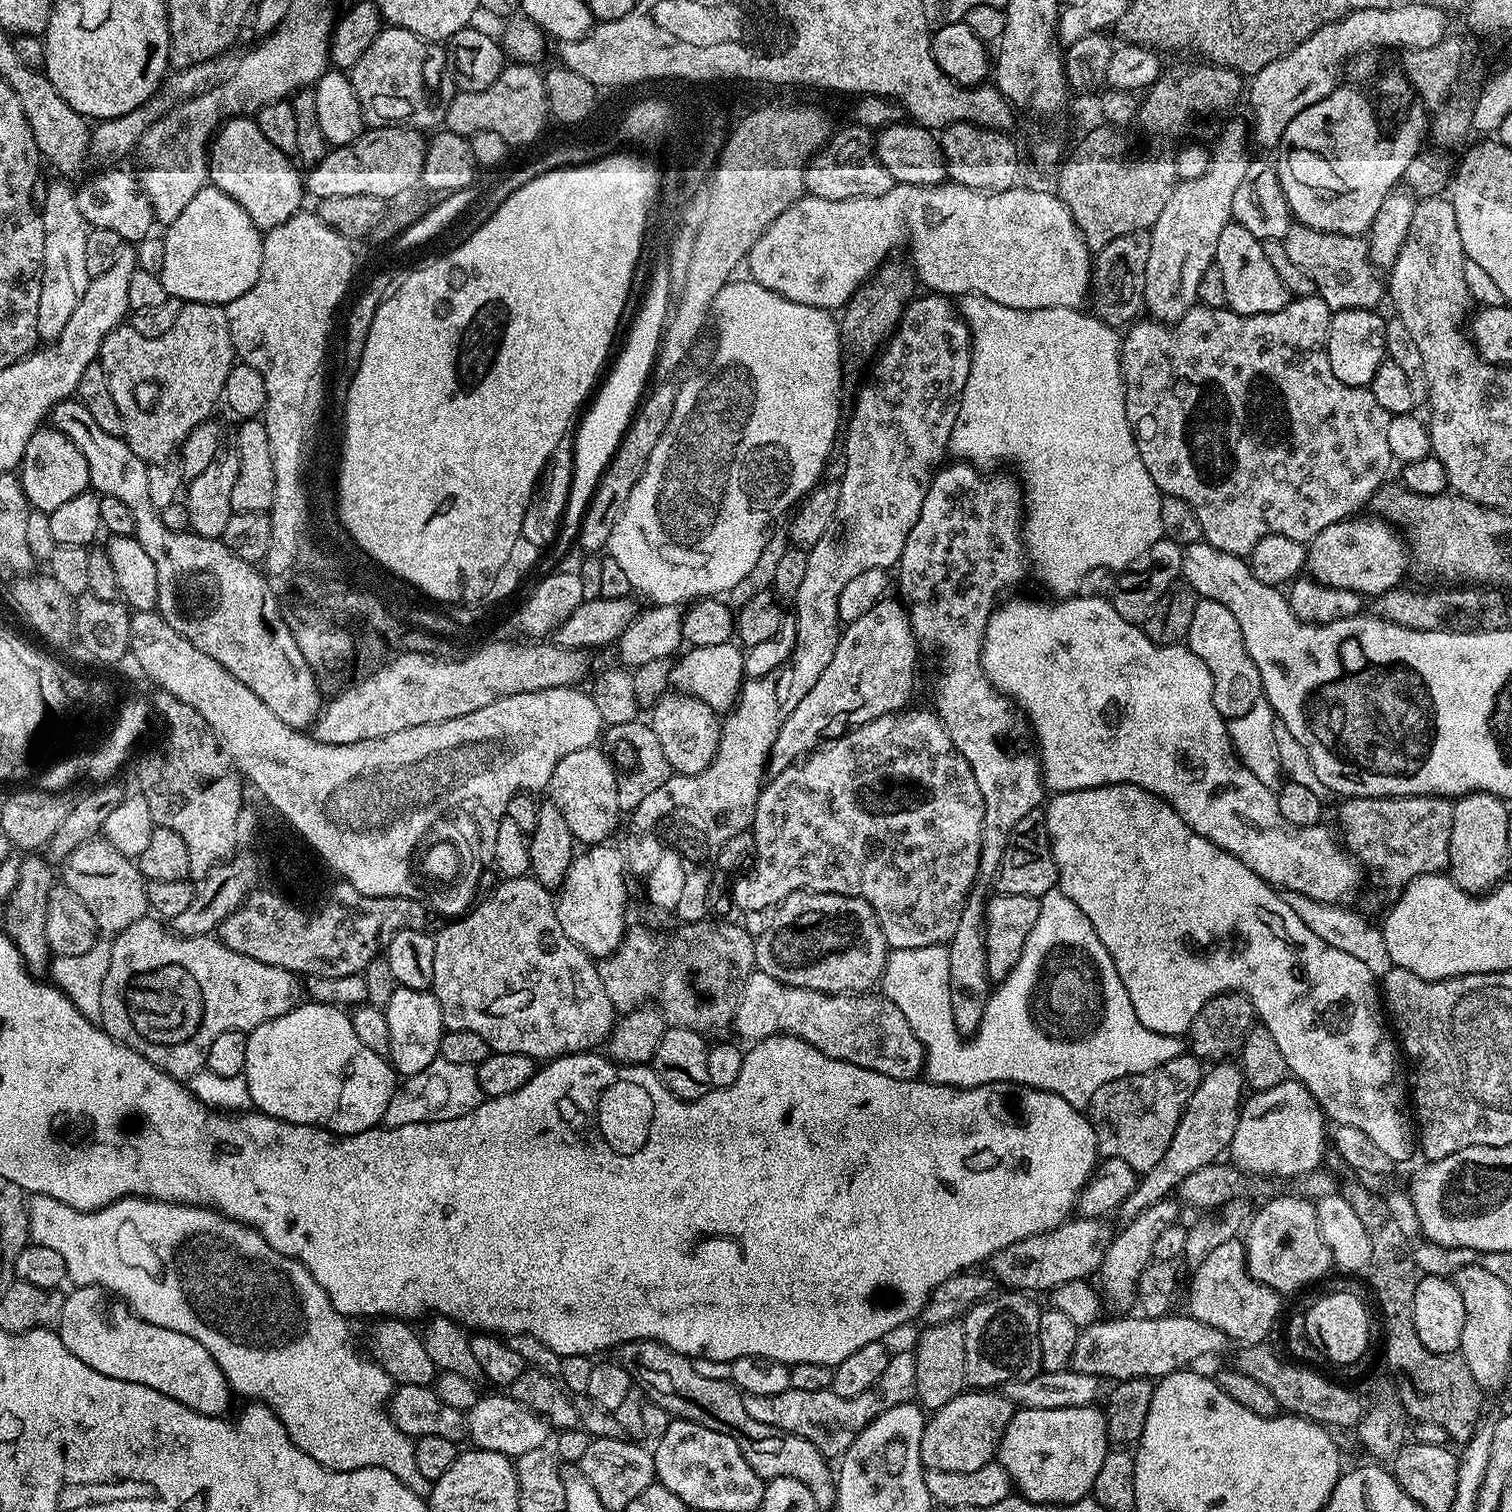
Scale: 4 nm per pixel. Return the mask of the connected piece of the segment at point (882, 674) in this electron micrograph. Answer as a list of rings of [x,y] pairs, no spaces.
[[[899,599],[880,600],[862,618],[847,624],[840,633],[830,666],[822,670],[822,678],[814,682],[810,694],[794,706],[794,714],[782,722],[782,730],[778,730],[778,738],[768,755],[767,771],[772,776],[782,774],[782,770],[815,752],[823,740],[837,740],[865,720],[899,713],[912,696],[916,648],[918,641],[912,633],[908,610]]]

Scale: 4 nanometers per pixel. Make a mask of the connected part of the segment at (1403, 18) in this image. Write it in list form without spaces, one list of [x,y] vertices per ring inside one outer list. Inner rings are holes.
[[[1427,2],[1404,4],[1391,8],[1352,8],[1341,20],[1322,26],[1306,42],[1290,50],[1282,58],[1262,66],[1254,73],[1246,92],[1248,104],[1252,107],[1250,132],[1264,148],[1275,149],[1286,126],[1306,106],[1322,102],[1338,87],[1336,68],[1343,69],[1352,56],[1369,50],[1404,48],[1413,50],[1434,46],[1449,35],[1445,9],[1435,8]]]

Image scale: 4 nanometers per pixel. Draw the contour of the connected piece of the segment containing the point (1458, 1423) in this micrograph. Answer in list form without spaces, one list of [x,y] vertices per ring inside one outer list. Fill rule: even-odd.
[[[1427,1351],[1422,1354],[1422,1370],[1406,1374],[1408,1381],[1396,1388],[1395,1395],[1413,1421],[1435,1422],[1442,1426],[1442,1430],[1446,1430],[1449,1441],[1466,1442],[1481,1423],[1480,1407],[1484,1404],[1485,1393],[1478,1382],[1474,1382],[1474,1374],[1470,1374],[1463,1362],[1447,1364],[1449,1361],[1443,1356],[1437,1356],[1435,1352]],[[1414,1392],[1424,1392],[1424,1398],[1414,1398]]]

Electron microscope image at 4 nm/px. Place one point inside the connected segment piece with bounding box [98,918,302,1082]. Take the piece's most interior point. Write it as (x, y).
(167, 996)

